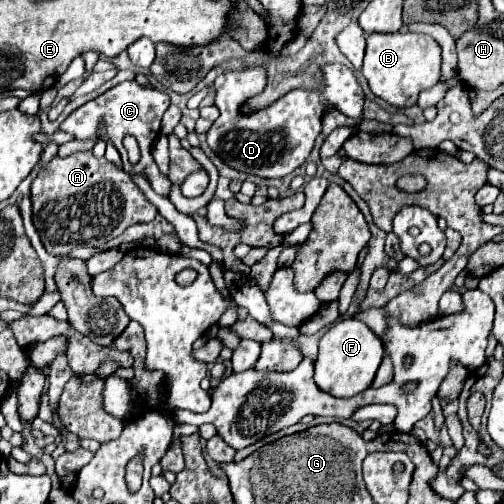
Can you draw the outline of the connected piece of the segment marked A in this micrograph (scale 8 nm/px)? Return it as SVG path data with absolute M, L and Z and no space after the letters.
M76 152L66 158L54 156L52 162L42 168L36 180L32 182L32 220L46 252L54 256L68 254L78 244L104 246L112 238L120 236L130 224L154 220L156 212L156 206L146 200L142 190L124 172L120 172L106 158L94 158L92 152Z

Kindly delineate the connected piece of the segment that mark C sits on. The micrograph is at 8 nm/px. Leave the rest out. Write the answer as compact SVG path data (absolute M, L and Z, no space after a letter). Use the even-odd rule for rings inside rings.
M122 82L114 88L110 88L108 92L100 94L98 98L86 102L84 106L76 108L62 124L60 124L60 130L62 132L68 132L72 134L76 140L88 140L88 138L98 138L98 126L104 124L104 130L106 130L106 136L108 140L118 148L120 156L122 156L122 162L124 162L124 170L126 172L142 172L148 176L152 188L156 194L168 198L170 196L170 188L172 188L172 182L166 174L160 172L160 168L156 166L154 158L152 158L152 146L156 142L156 138L160 136L160 118L164 114L164 110L170 106L170 98L166 92L160 92L152 86L140 86L138 82ZM124 136L134 136L138 140L138 146L140 146L140 162L138 164L132 164L128 160L128 154L126 154L126 148L122 144Z

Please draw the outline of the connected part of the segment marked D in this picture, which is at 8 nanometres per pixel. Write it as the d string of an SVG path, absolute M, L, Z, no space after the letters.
M330 64L324 68L326 88L318 92L292 90L262 110L250 110L246 102L258 96L266 86L264 68L248 68L242 72L224 72L216 78L214 104L220 110L220 118L208 130L208 146L230 168L256 174L262 178L282 178L306 162L316 136L322 130L320 118L326 104L332 104L350 118L362 120L364 92L352 70L342 64Z

